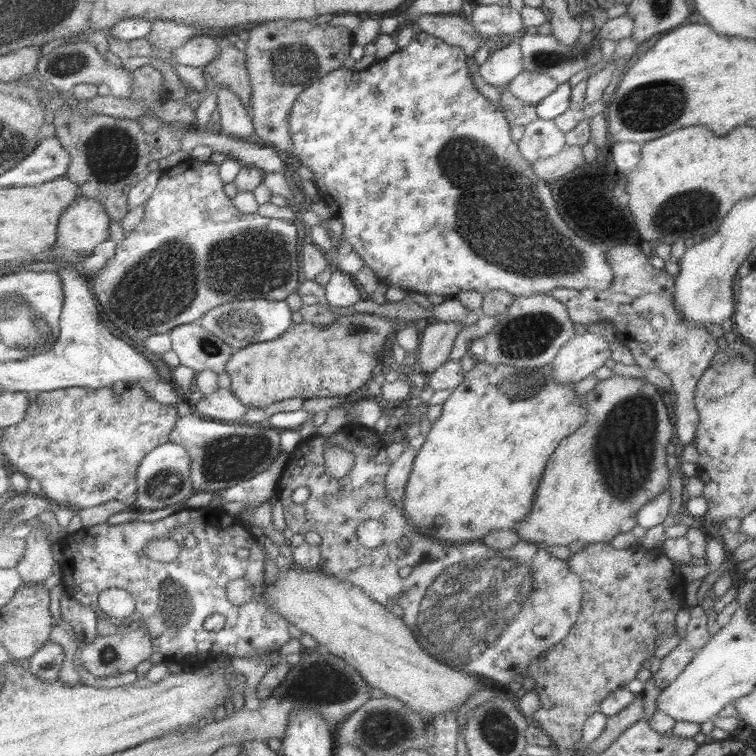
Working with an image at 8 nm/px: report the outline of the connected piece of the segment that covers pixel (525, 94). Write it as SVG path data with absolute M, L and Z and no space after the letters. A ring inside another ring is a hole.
M523 70L505 87L523 104L535 106L541 98L545 98L551 93L557 85L558 82L549 75Z

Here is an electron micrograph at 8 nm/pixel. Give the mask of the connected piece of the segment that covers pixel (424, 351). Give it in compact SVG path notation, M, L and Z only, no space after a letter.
M430 321L420 334L419 351L413 371L426 376L443 366L451 356L451 348L461 332L462 326L457 322Z

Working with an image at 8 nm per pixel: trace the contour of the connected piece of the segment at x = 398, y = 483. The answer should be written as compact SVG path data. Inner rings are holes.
M405 444L404 448L401 456L392 464L392 470L388 473L388 481L386 482L389 498L393 498L393 502L397 502L401 509L407 498L407 486L417 454L419 454L419 451L415 450L413 446Z

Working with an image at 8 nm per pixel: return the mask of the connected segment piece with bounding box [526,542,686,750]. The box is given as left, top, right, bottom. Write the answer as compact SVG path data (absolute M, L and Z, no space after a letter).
M635 542L633 545L624 550L614 550L610 544L607 543L589 543L584 545L580 550L575 552L574 555L565 560L569 570L573 571L577 578L579 578L582 586L582 599L576 621L573 622L567 638L563 638L561 642L549 647L538 657L535 657L529 665L527 665L527 676L535 681L535 694L539 696L539 709L532 714L531 720L537 725L537 727L546 734L551 740L552 745L557 750L574 748L575 744L580 740L582 728L585 719L595 711L599 710L599 703L607 696L611 691L617 688L625 687L631 680L635 679L635 674L639 672L639 666L641 662L650 660L653 658L653 652L657 646L657 640L660 635L675 635L675 612L684 606L684 596L686 583L678 570L677 564L669 560L663 554L661 548L646 550L642 548L639 542Z

